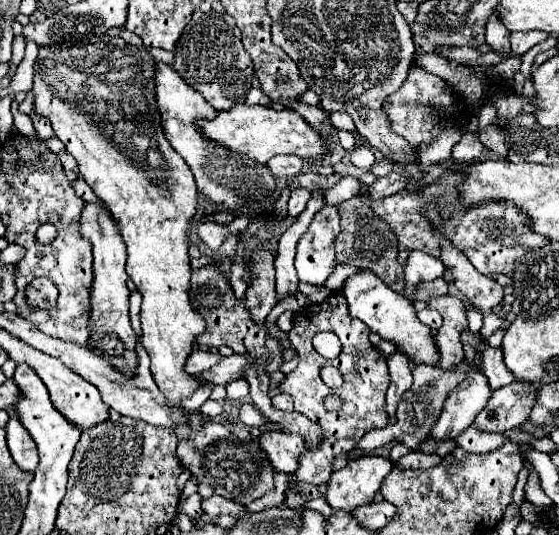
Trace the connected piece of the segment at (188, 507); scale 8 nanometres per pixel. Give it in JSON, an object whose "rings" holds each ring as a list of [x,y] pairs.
{"rings":[[[197,492],[189,496],[186,500],[179,503],[178,509],[180,512],[188,515],[190,518],[203,514],[201,508],[202,497]]]}

